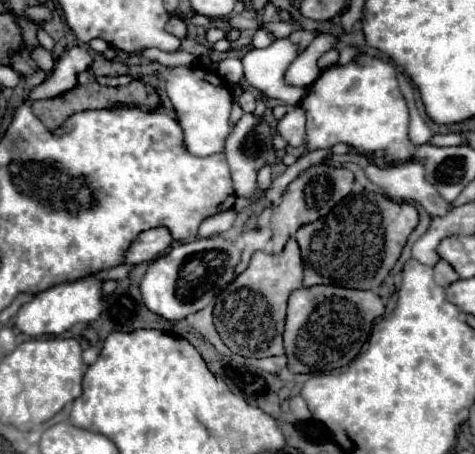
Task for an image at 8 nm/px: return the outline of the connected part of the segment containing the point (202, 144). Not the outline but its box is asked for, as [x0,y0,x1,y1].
[159,65,233,157]

